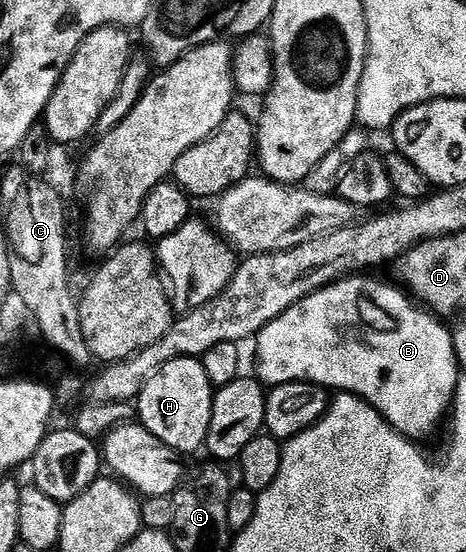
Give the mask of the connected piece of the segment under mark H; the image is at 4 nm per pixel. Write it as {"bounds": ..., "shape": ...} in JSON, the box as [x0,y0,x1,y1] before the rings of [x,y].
{"bounds":[135,356,214,454],"shape":[[[184,356],[182,360],[167,362],[167,366],[163,366],[163,370],[159,370],[159,374],[151,378],[151,382],[147,382],[147,386],[136,401],[135,407],[141,411],[140,423],[144,424],[145,429],[151,434],[155,434],[155,438],[159,438],[162,444],[173,449],[174,453],[182,454],[181,452],[200,449],[207,438],[207,430],[211,422],[214,391],[214,386],[207,378],[207,370],[203,370],[200,359]]]}

